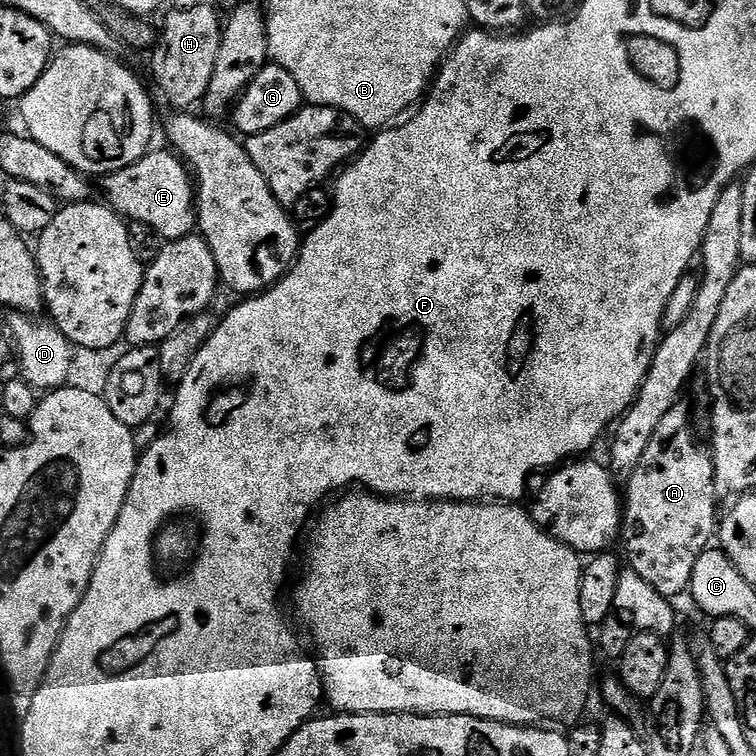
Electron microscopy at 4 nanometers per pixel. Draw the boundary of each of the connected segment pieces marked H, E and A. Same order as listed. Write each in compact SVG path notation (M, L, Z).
M192 4L189 8L180 8L172 12L164 20L164 29L158 32L158 43L151 49L152 74L156 78L156 84L164 95L166 103L172 110L192 110L201 103L205 94L210 90L210 78L214 78L214 64L218 62L218 50L222 46L222 34L224 25L222 16L216 13L212 4Z
M149 151L138 162L117 172L110 172L102 180L103 199L108 207L129 221L149 224L164 242L193 235L198 228L193 177L184 161L171 151L168 152Z
M687 403L675 404L666 413L666 418L654 430L654 438L650 438L650 446L646 446L646 454L642 454L642 462L627 477L626 503L622 508L622 544L627 567L635 570L642 579L658 590L659 594L676 598L692 587L694 562L703 552L709 551L711 542L718 532L718 514L716 516L716 467L707 451L700 449L696 441L696 428L692 425L692 412Z

